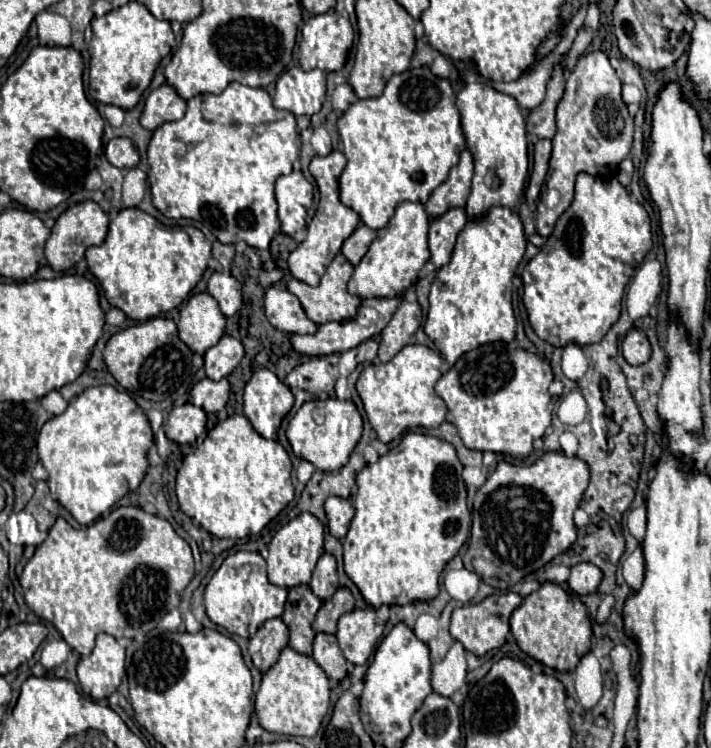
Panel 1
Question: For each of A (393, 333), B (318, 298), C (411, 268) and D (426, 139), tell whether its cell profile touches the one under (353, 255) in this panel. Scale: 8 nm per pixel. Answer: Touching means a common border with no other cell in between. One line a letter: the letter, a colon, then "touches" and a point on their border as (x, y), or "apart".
A: apart
B: touches (347, 259)
C: touches (367, 249)
D: touches (368, 227)

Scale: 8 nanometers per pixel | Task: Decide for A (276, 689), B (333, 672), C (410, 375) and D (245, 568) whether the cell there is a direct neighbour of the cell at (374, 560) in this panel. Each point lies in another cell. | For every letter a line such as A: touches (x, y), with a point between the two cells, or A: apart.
A: apart
B: apart
C: touches (403, 436)
D: apart

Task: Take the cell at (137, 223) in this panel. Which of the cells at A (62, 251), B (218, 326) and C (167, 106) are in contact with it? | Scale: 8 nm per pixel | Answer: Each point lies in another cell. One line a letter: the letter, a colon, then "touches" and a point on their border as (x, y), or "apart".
A: touches (103, 240)
B: touches (185, 300)
C: apart

